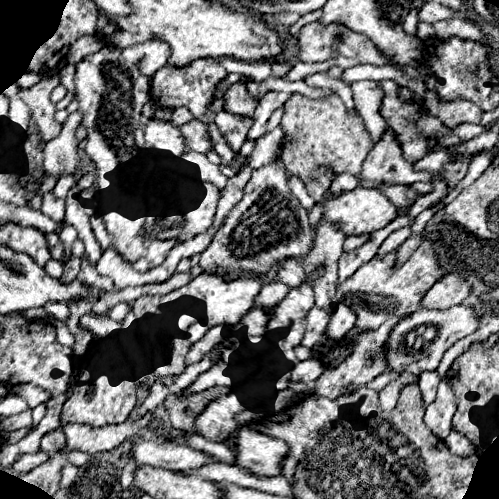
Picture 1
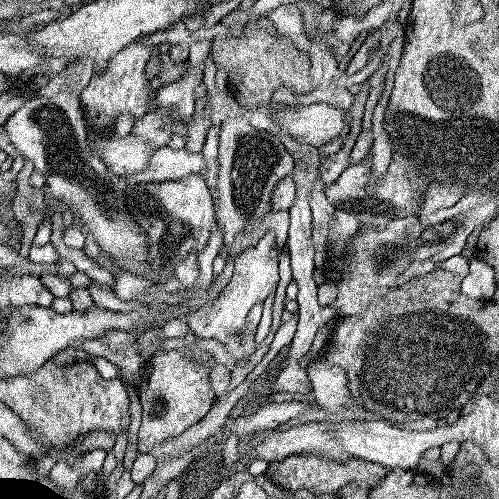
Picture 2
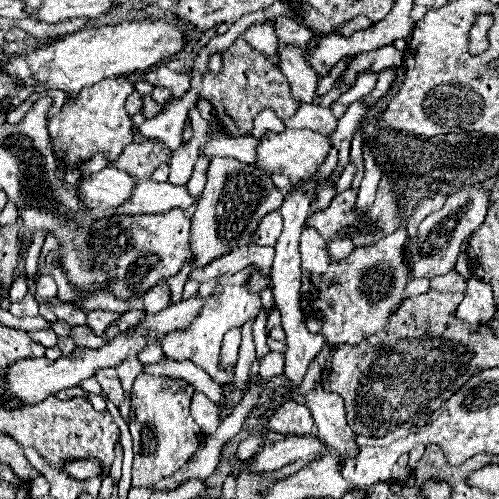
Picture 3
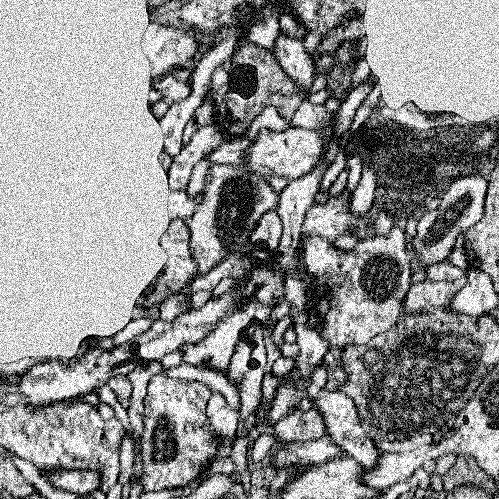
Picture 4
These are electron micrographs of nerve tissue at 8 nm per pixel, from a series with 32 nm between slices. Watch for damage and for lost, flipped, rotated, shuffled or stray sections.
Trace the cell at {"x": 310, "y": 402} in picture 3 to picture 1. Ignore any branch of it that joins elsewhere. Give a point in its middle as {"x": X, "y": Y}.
{"x": 263, "y": 451}

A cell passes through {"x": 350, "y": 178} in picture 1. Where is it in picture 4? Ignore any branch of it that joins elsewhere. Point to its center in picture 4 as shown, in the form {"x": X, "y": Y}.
{"x": 309, "y": 117}

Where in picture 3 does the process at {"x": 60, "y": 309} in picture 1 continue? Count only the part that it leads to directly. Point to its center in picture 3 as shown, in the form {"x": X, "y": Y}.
{"x": 93, "y": 386}

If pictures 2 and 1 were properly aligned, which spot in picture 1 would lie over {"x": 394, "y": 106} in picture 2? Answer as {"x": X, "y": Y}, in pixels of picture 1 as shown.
{"x": 446, "y": 213}

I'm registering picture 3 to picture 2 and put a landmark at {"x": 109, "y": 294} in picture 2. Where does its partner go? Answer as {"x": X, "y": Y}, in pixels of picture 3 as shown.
{"x": 88, "y": 335}

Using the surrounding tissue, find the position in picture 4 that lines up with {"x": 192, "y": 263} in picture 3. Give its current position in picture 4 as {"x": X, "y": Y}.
{"x": 197, "y": 271}

